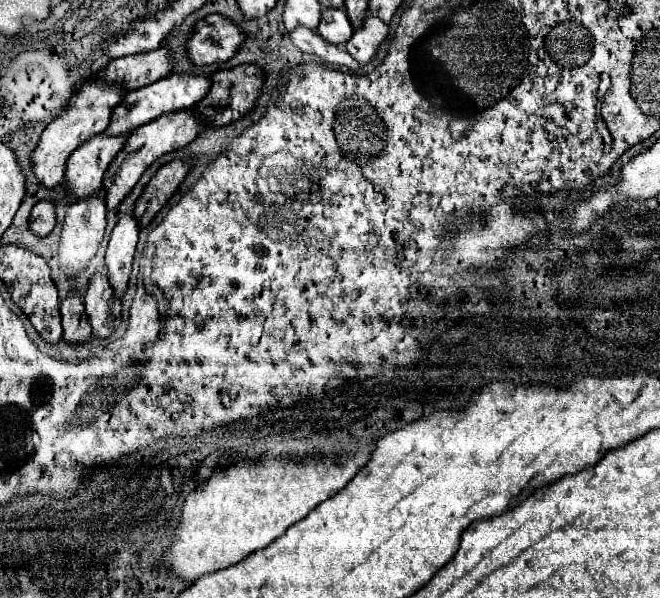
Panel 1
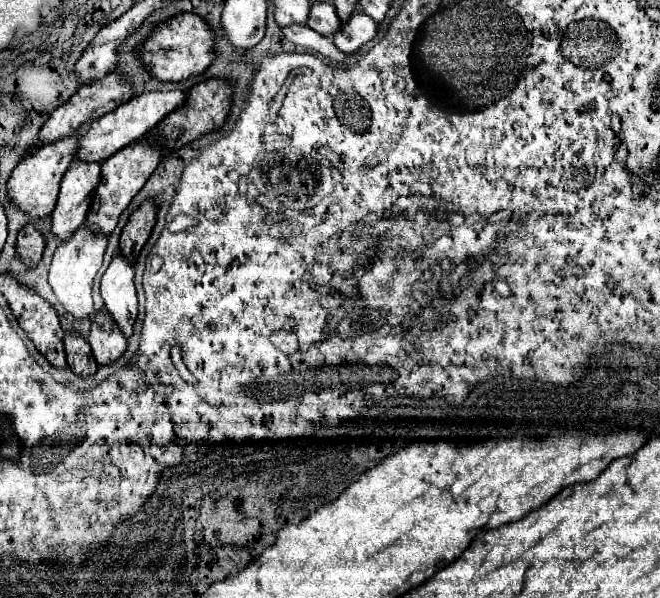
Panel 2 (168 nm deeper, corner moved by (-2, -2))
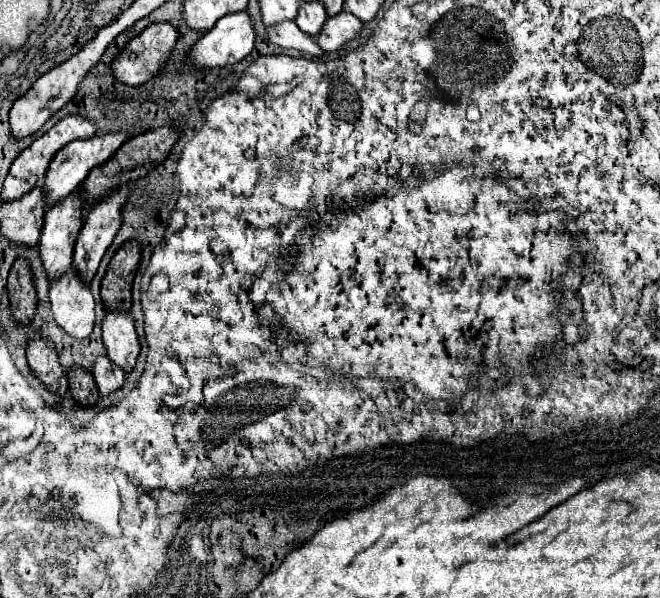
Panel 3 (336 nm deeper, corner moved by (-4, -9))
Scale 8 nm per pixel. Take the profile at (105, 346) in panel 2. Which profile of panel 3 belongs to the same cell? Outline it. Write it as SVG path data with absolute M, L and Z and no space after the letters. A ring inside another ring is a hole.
M105 356L97 358L95 366L93 366L93 378L97 382L97 390L101 396L107 396L119 388L123 388L125 384L125 372L121 372L121 368L113 366L113 362L109 362Z

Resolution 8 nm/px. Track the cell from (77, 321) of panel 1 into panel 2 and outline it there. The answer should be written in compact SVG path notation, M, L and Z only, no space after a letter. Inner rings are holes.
M69 329L65 331L65 353L67 353L67 365L81 377L93 375L97 371L97 361L93 357L93 351L89 343L79 335L79 331Z

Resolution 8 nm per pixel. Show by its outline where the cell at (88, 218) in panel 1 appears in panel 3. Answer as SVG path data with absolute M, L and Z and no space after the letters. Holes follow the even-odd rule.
M69 270L61 280L51 282L49 302L55 322L73 338L87 338L95 322L95 302L87 284Z

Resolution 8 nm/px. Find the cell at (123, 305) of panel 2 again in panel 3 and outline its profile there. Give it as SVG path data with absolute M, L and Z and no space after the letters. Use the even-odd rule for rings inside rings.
M107 314L103 320L103 344L107 358L123 372L135 368L139 356L139 338L135 334L133 318L129 314Z

